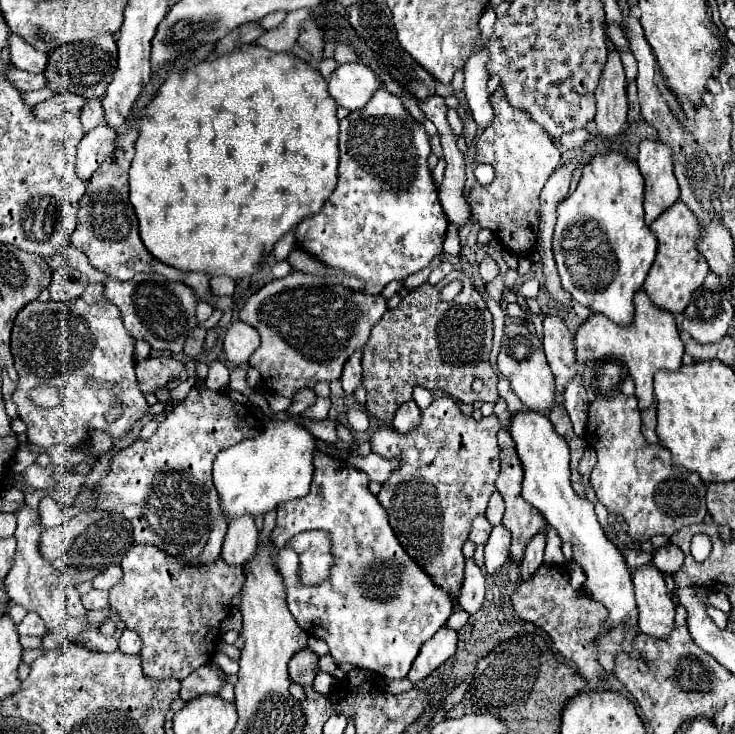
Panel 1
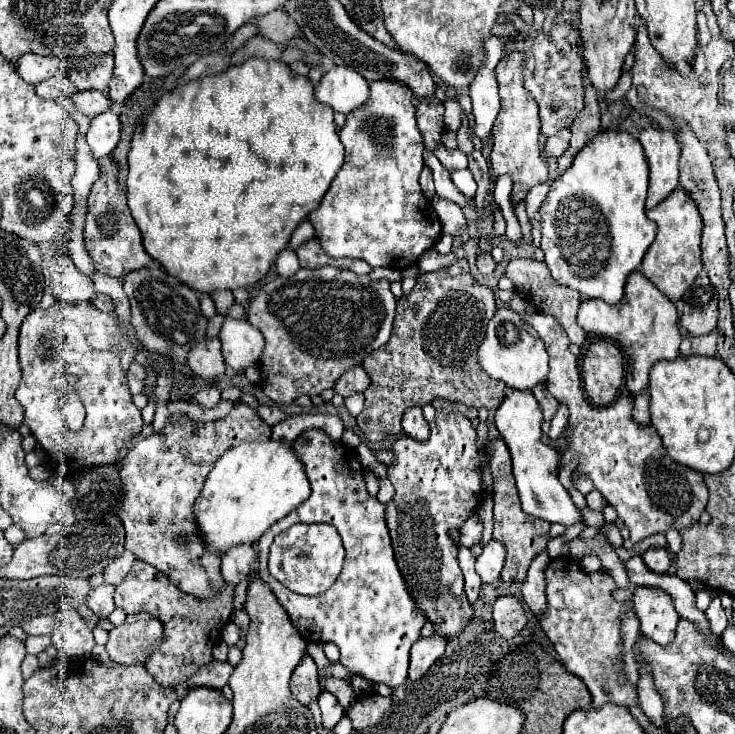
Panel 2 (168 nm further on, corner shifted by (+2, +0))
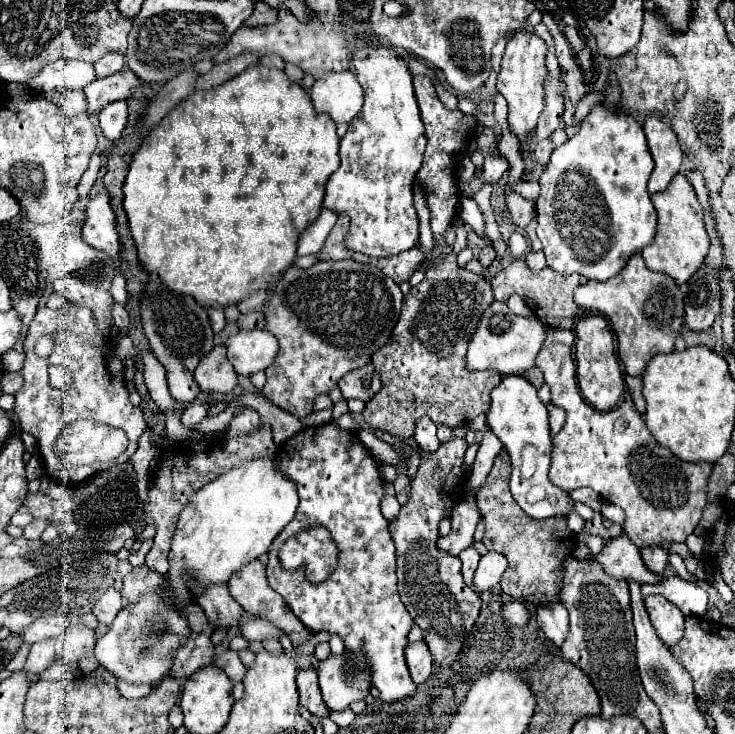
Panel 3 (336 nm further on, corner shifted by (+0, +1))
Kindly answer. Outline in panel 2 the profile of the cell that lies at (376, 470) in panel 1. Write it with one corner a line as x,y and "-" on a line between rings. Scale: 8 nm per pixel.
374,474
374,476
376,476
376,478
378,478
378,482
380,482
380,490
378,490
378,496
376,496
376,498
378,498
382,504
390,502
390,498
394,496
394,494
392,494
392,490
394,490
394,488
390,486
390,482
388,482
386,478
380,478
378,474

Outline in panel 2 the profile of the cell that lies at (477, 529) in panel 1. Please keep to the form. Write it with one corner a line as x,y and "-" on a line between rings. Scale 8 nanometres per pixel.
474,514
472,518
468,518
460,530
460,546
474,546
474,544
480,544
482,542
482,520

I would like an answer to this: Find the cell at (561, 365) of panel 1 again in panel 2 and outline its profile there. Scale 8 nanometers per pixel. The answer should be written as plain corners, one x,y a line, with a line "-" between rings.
526,314
524,320
538,332
540,340
546,344
546,352
550,354
550,374
546,380
546,388
548,392
562,404
566,404
570,408
570,448
568,450
560,450
562,452
562,464
566,464
568,460
572,460
574,456
578,456
578,470
590,476
590,480
594,482
594,488
604,496
604,500
616,508
618,516
624,520
624,524
630,528
630,540
632,542
640,542
646,536
658,534
658,532
666,532
670,528
682,530
686,526
692,526
694,522
698,522
700,514
706,508
708,502
708,488
704,484
704,478
700,472
680,466
678,462
670,460
664,452
664,446
660,442
658,432
652,426
642,426
638,422
634,422
632,418
632,406
634,406
634,398
632,396
618,396
612,404
608,406
596,406
592,404
582,390
582,382
580,382
580,374
578,374
578,360
576,356
568,350
570,340
564,332
564,328
560,326
560,322
550,316
550,314

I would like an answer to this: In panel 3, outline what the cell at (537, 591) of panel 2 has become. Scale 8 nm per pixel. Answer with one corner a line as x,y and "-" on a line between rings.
560,603
538,607
538,625
556,647
562,647
568,635
568,611

